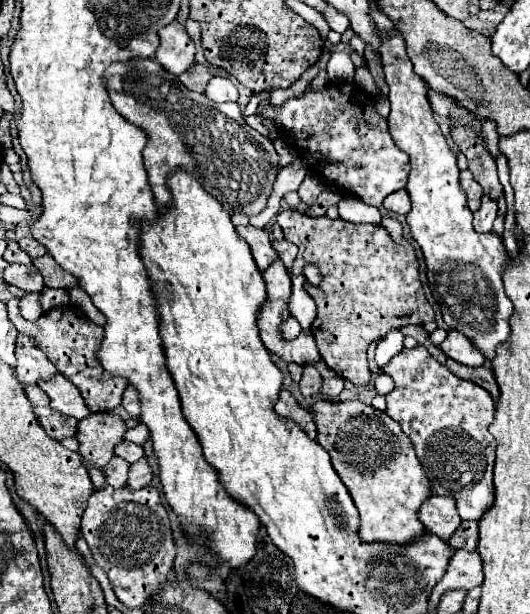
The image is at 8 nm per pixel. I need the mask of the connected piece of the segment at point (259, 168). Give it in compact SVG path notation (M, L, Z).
M154 59L114 63L106 69L106 77L116 111L142 127L150 137L144 149L144 161L158 207L166 209L172 203L166 181L176 171L194 175L224 205L228 215L242 213L252 217L266 207L280 171L280 155L272 139L246 125L236 103L210 103L206 95L184 87L176 75L170 75Z

